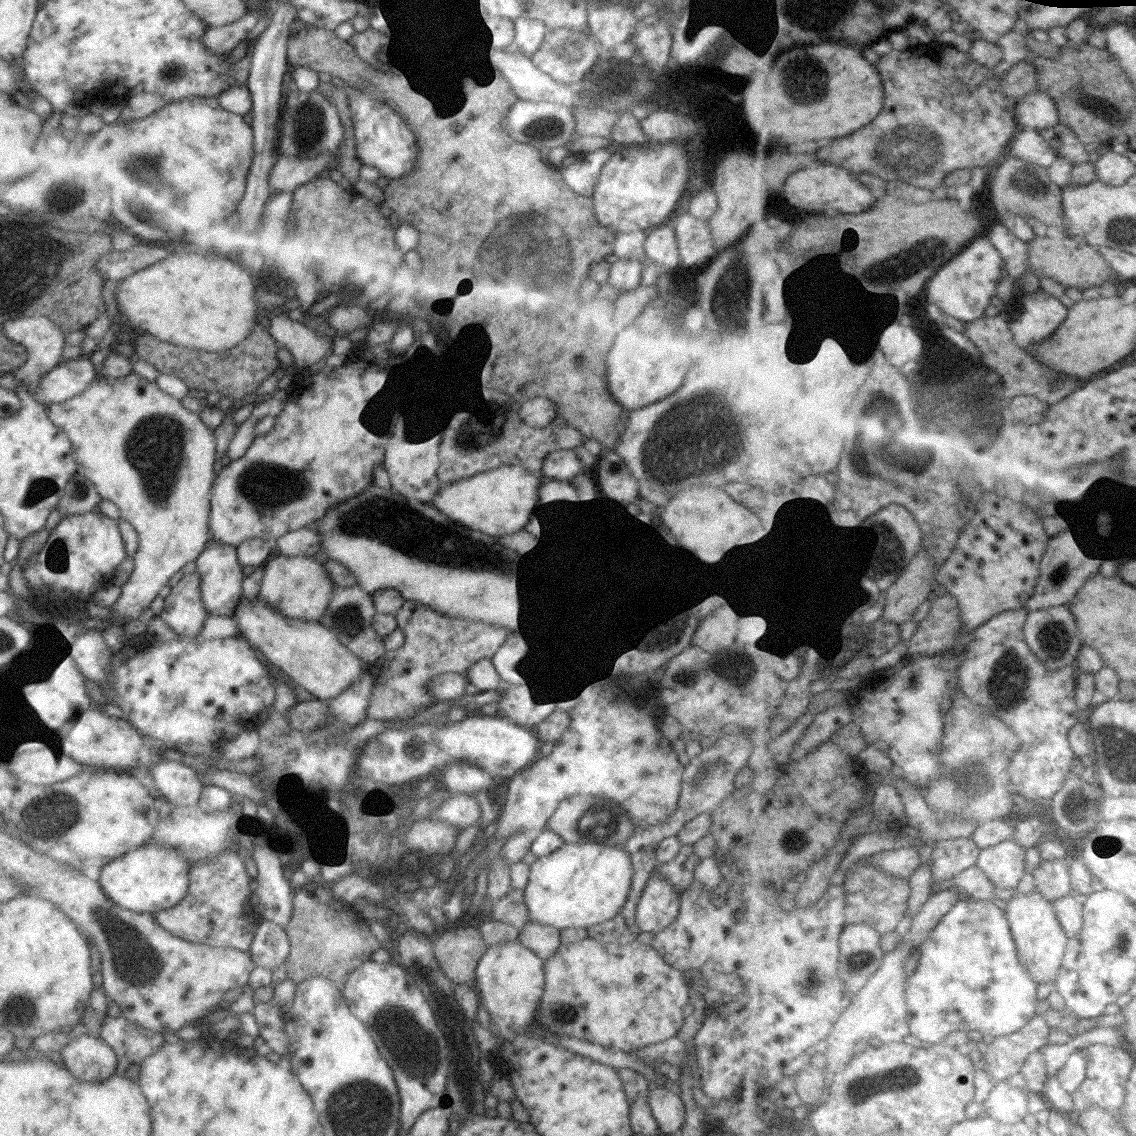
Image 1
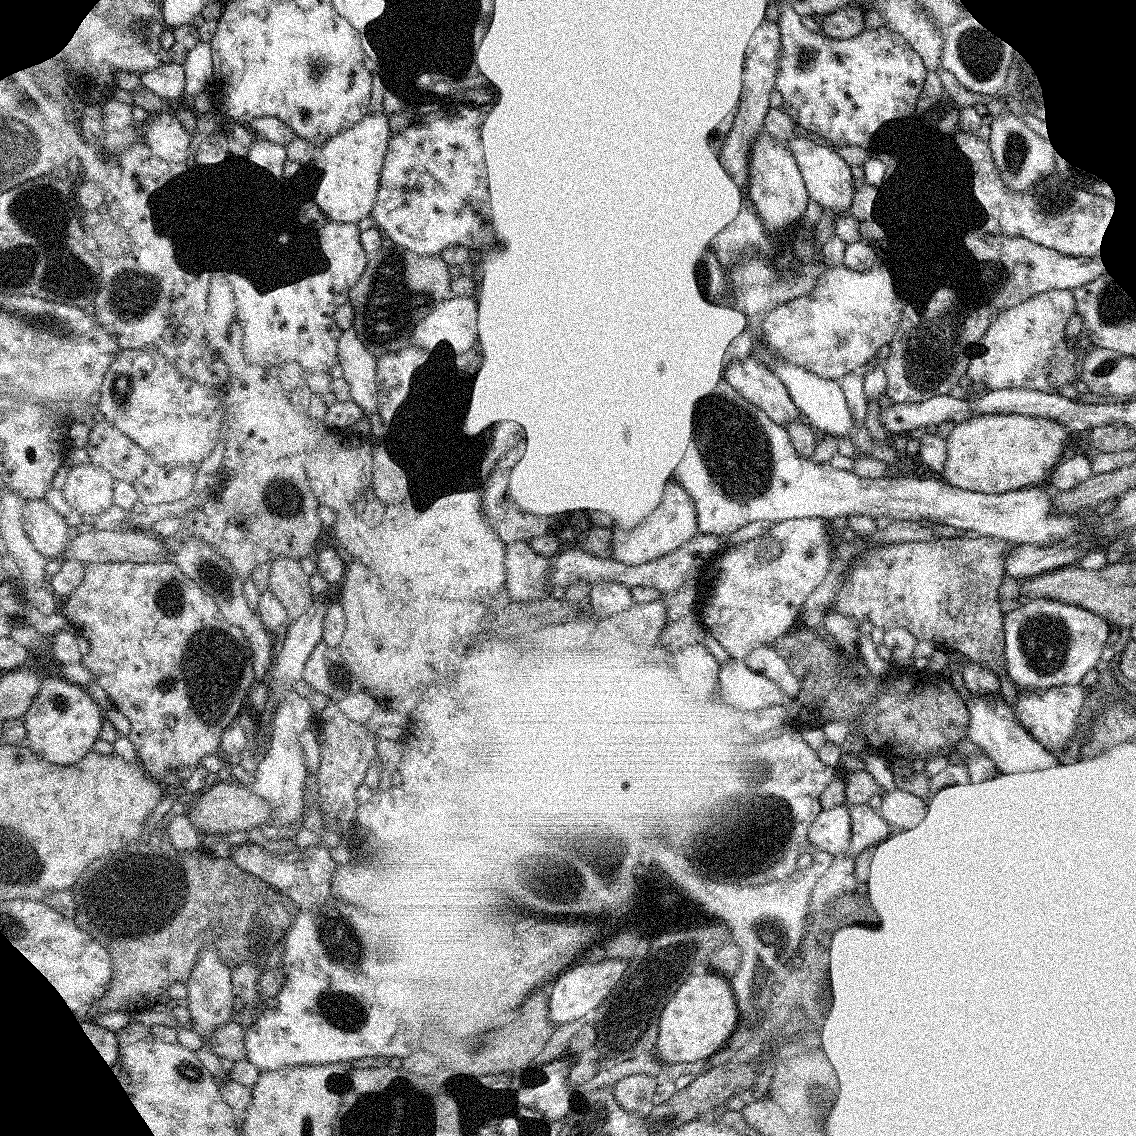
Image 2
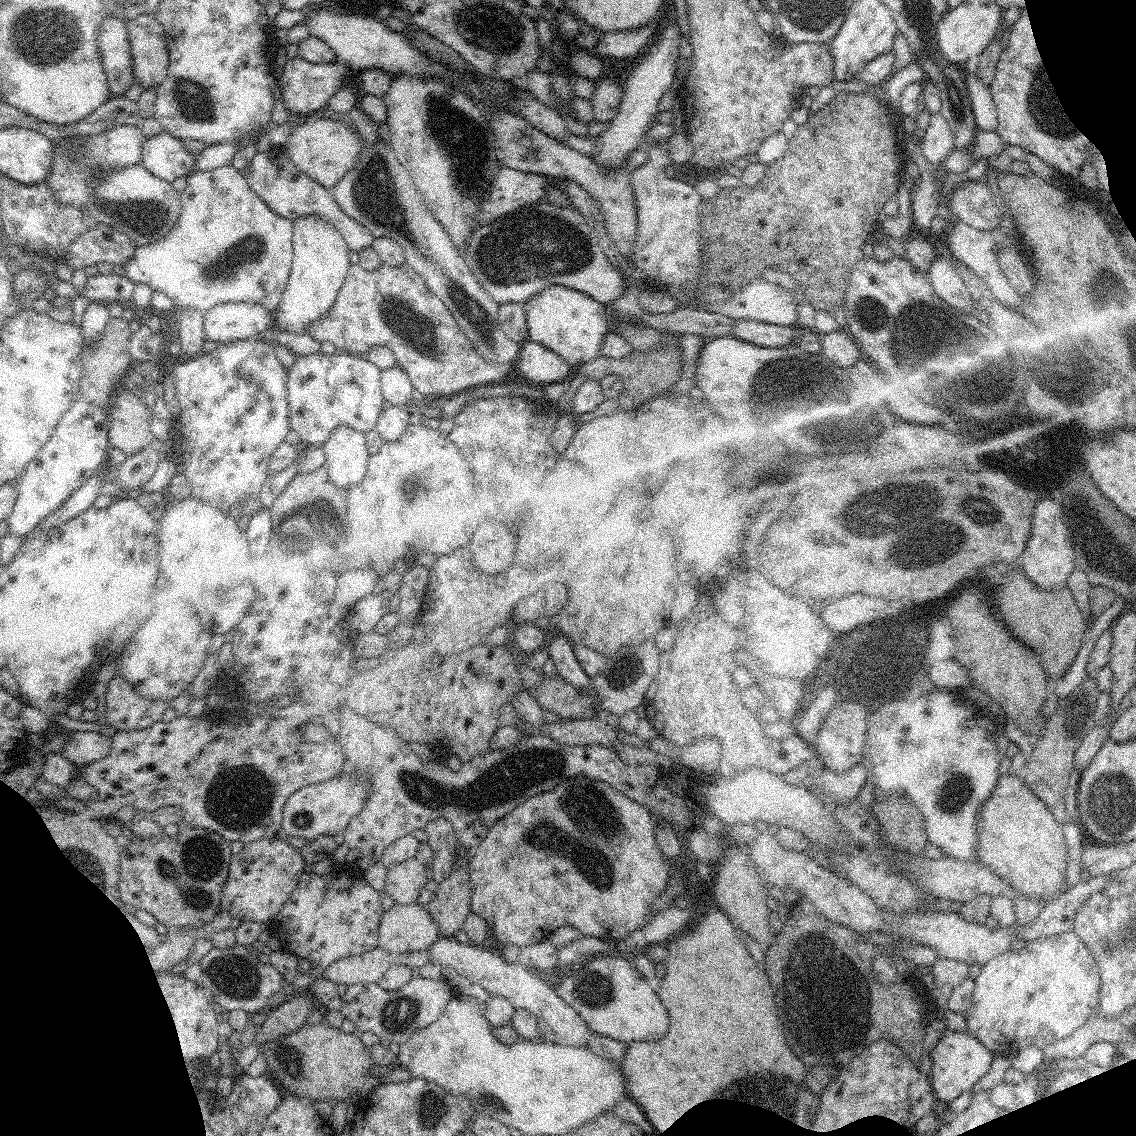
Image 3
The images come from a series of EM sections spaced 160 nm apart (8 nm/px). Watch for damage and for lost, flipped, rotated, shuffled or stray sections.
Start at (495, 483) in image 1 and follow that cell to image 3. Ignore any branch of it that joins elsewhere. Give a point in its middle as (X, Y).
(573, 324)

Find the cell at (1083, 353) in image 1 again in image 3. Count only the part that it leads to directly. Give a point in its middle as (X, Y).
(1018, 839)

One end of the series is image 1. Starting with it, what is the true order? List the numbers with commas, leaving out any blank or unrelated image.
1, 3, 2

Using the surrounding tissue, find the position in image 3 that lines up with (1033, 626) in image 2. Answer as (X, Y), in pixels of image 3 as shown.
(803, 13)

